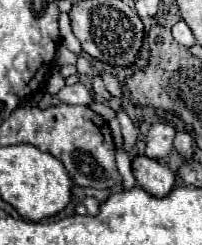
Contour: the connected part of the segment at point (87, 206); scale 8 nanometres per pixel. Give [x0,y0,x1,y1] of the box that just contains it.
[77,197,99,215]

